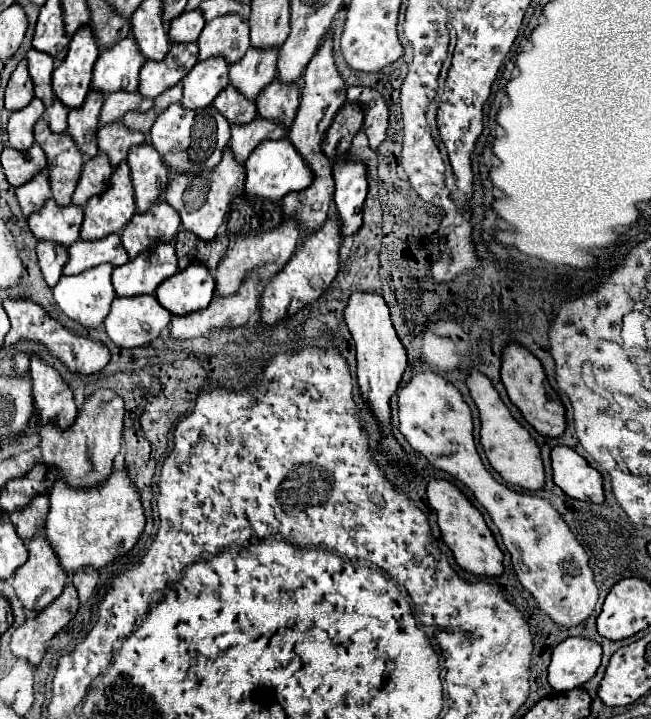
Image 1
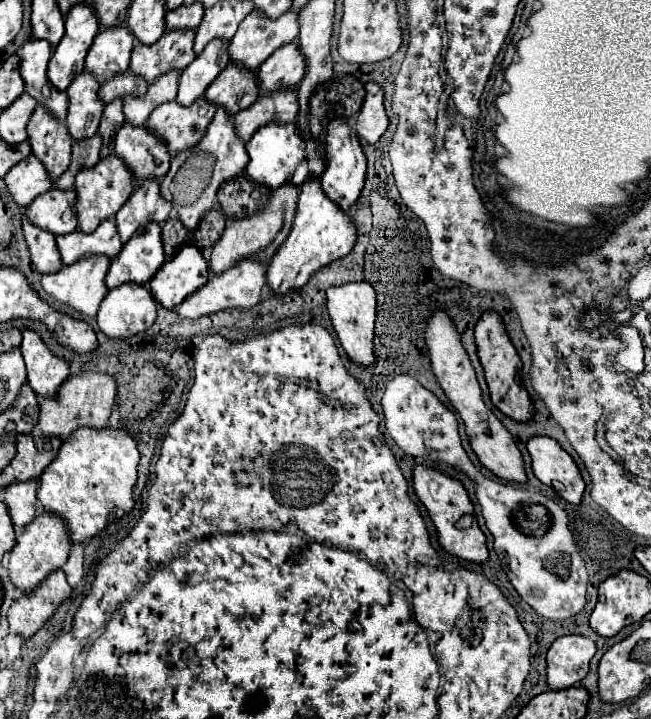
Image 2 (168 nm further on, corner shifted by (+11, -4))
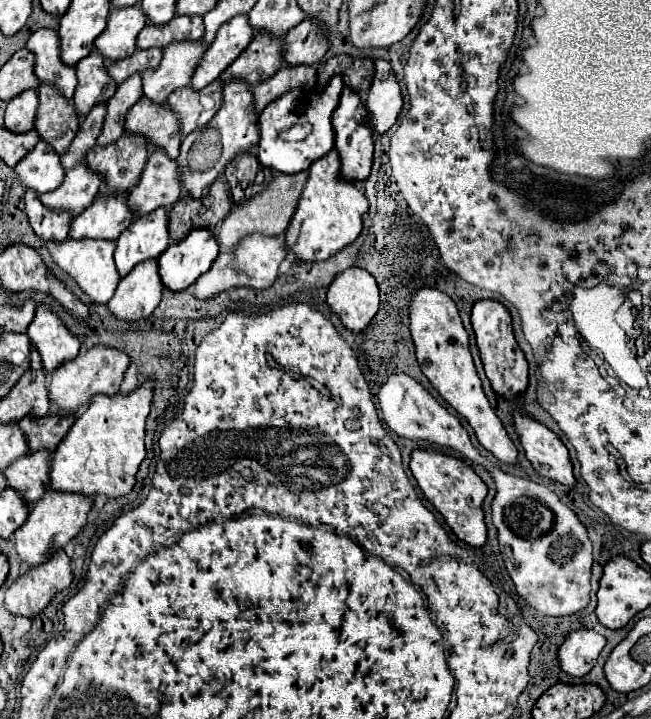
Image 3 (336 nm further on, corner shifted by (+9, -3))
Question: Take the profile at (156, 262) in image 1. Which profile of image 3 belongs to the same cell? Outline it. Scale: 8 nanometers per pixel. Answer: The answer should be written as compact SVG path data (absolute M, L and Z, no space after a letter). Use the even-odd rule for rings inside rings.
M156 209L146 217L138 217L116 241L116 269L126 277L138 263L158 259L170 245L166 209Z

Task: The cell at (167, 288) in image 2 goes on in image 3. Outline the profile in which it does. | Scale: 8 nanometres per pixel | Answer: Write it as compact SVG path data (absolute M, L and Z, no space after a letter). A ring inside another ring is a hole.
M194 229L184 241L172 243L162 257L158 257L158 269L164 287L170 291L188 289L212 267L218 249L220 247L208 229Z

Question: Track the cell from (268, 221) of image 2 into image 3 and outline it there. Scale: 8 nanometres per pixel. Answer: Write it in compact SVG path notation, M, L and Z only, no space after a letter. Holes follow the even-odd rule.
M302 171L298 175L276 173L274 179L270 181L270 185L262 193L258 193L256 197L252 197L250 201L242 203L242 205L234 205L232 211L222 221L222 225L216 229L216 241L220 243L220 247L224 251L234 251L238 247L238 243L244 237L248 237L250 233L262 233L266 237L280 237L288 229L288 223L292 219L292 213L296 211L296 203L300 199L306 179L308 179L306 171Z

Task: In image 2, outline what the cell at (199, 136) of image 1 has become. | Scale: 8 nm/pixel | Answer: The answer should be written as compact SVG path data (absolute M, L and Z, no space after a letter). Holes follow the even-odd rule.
M200 96L190 106L180 106L178 102L160 104L148 118L148 130L166 140L168 150L176 156L180 150L192 148L204 136L210 120L214 118L216 106Z

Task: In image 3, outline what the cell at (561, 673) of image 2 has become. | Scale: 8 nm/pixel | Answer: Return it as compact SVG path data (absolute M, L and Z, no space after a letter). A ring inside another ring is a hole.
M590 629L572 631L558 649L562 671L570 677L584 677L598 659L606 639Z

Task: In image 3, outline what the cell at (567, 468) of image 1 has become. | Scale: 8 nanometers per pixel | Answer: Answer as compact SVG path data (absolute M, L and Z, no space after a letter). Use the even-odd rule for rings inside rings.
M514 413L516 433L526 451L532 467L548 479L554 479L566 487L576 487L576 477L572 473L572 461L566 445L556 433L552 433L542 423Z

